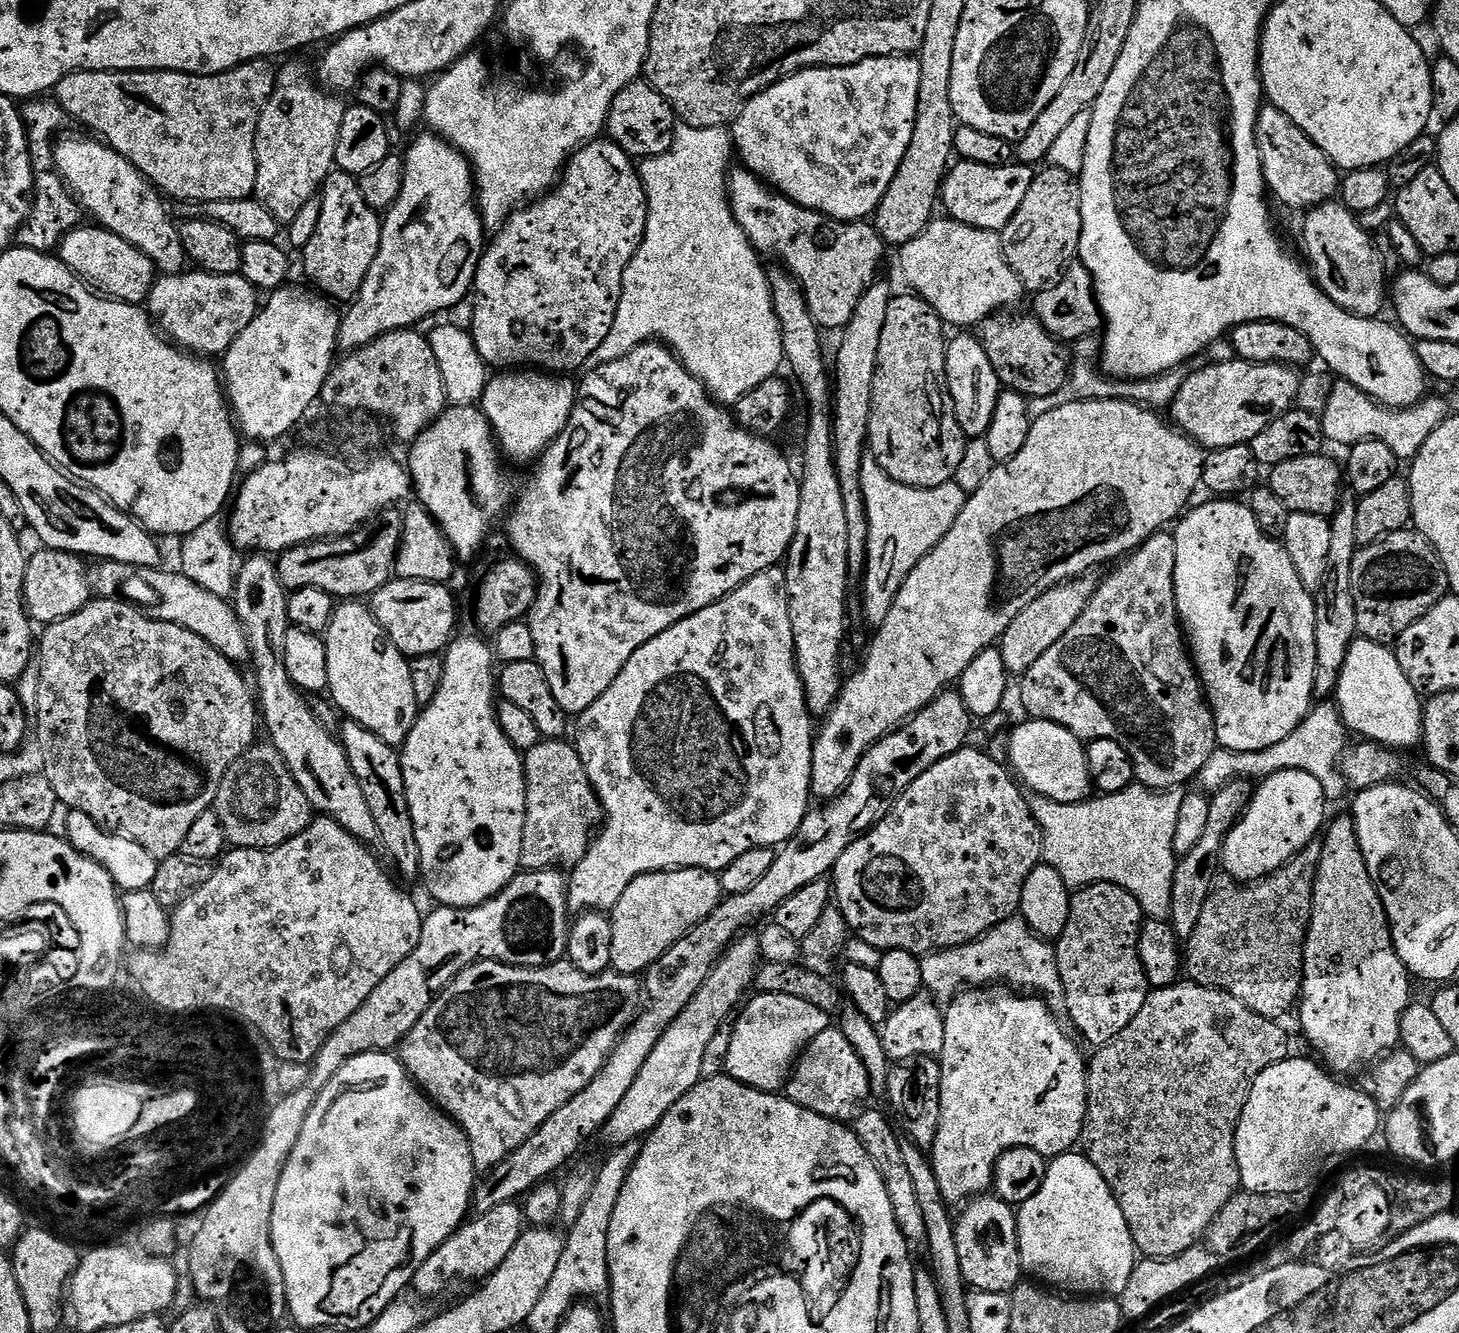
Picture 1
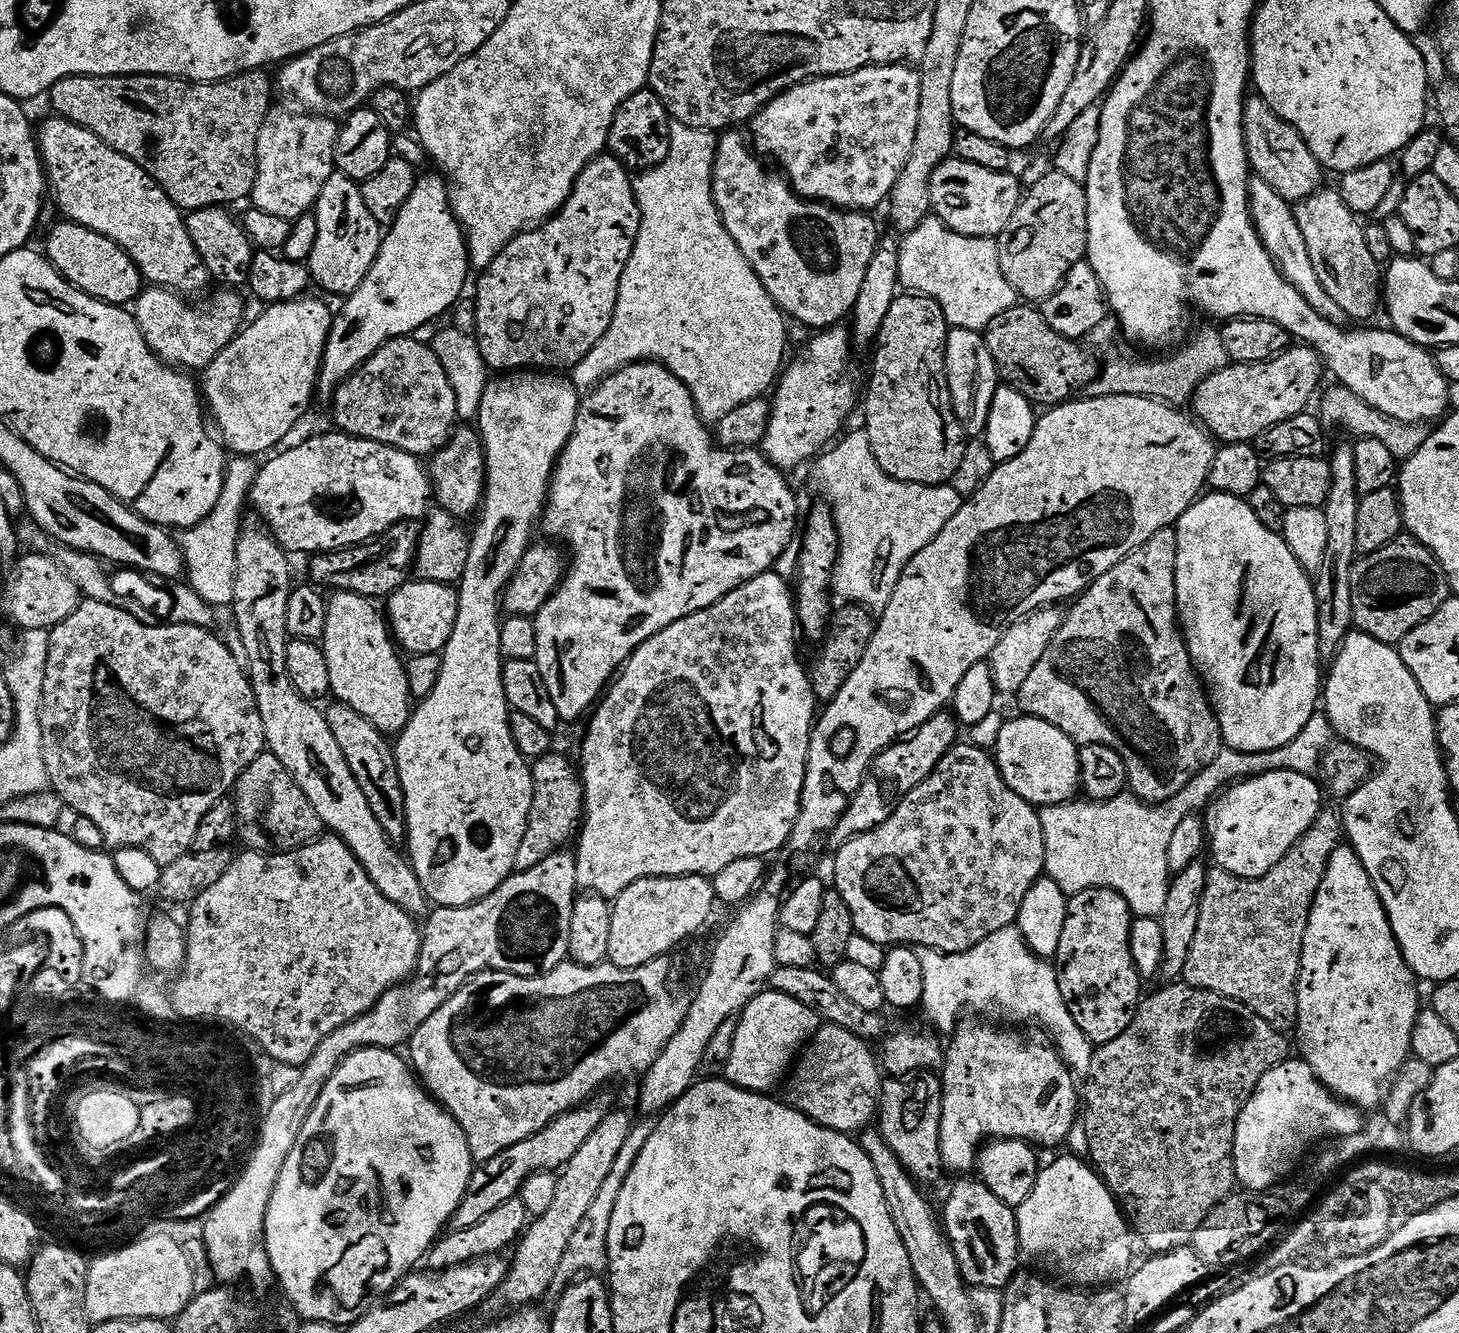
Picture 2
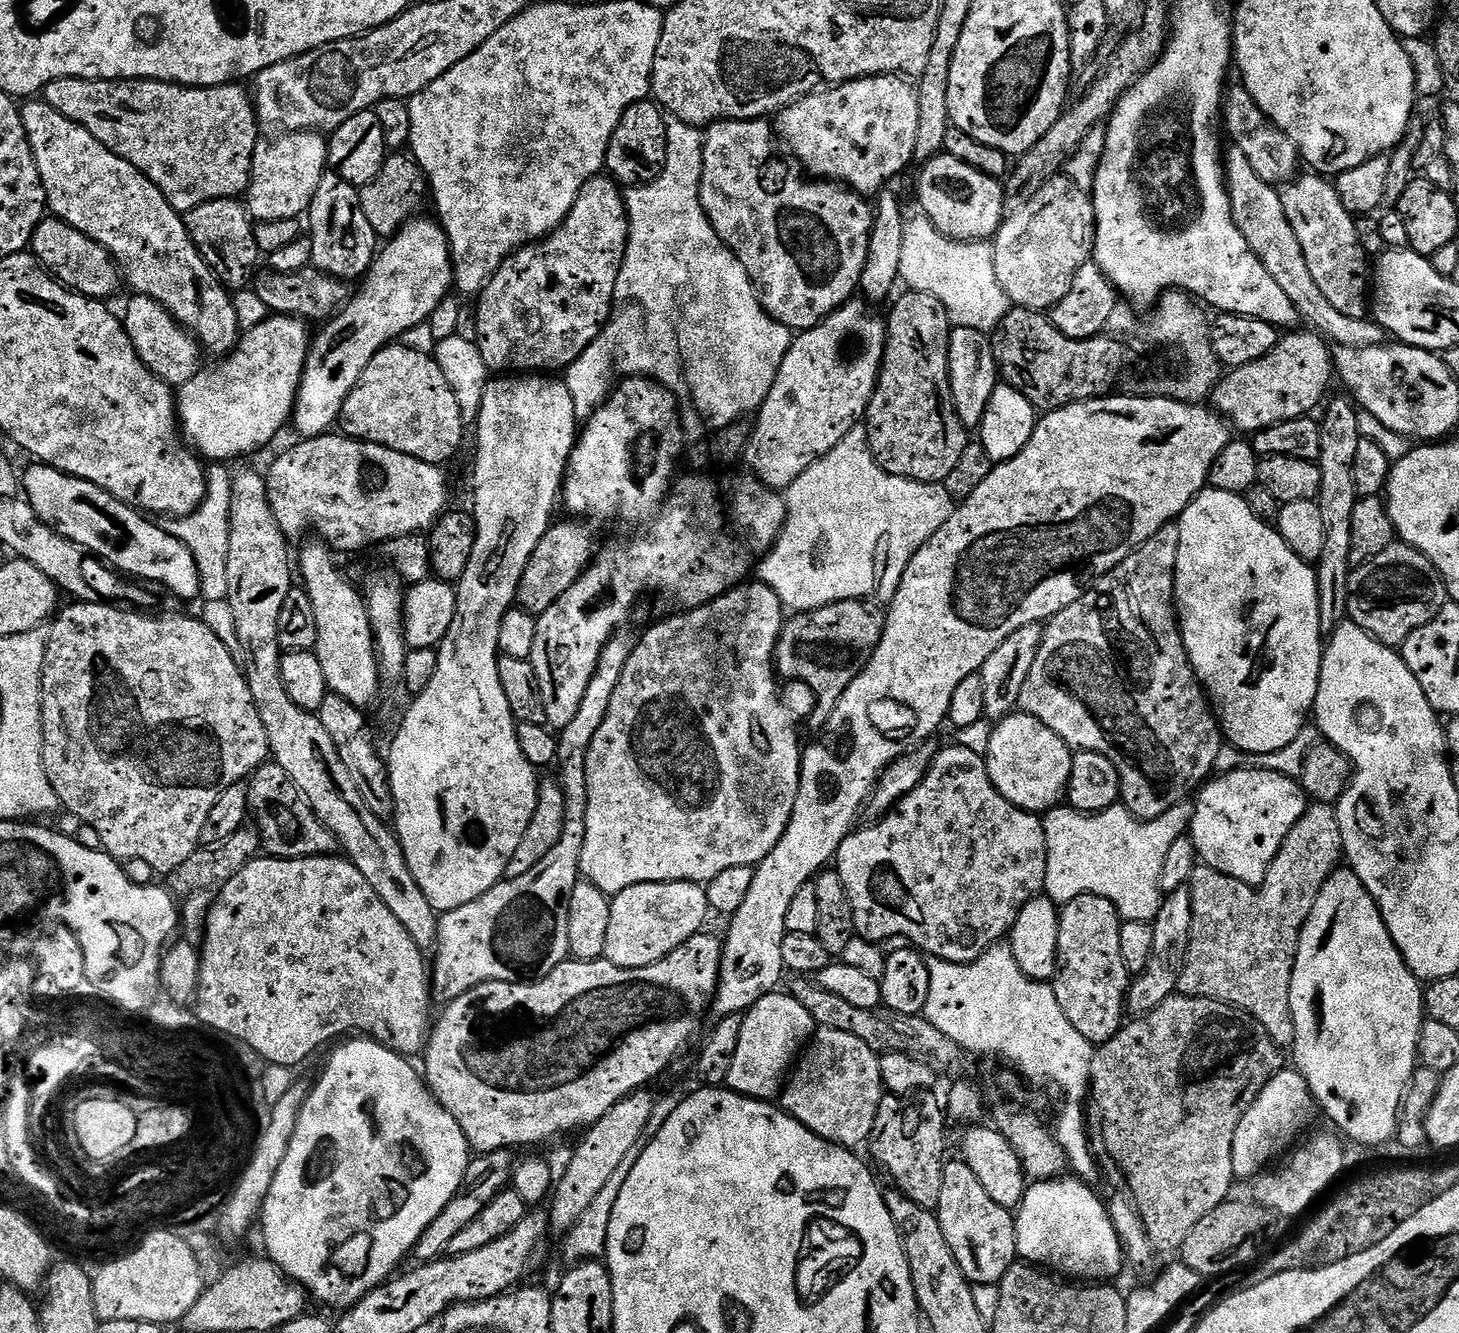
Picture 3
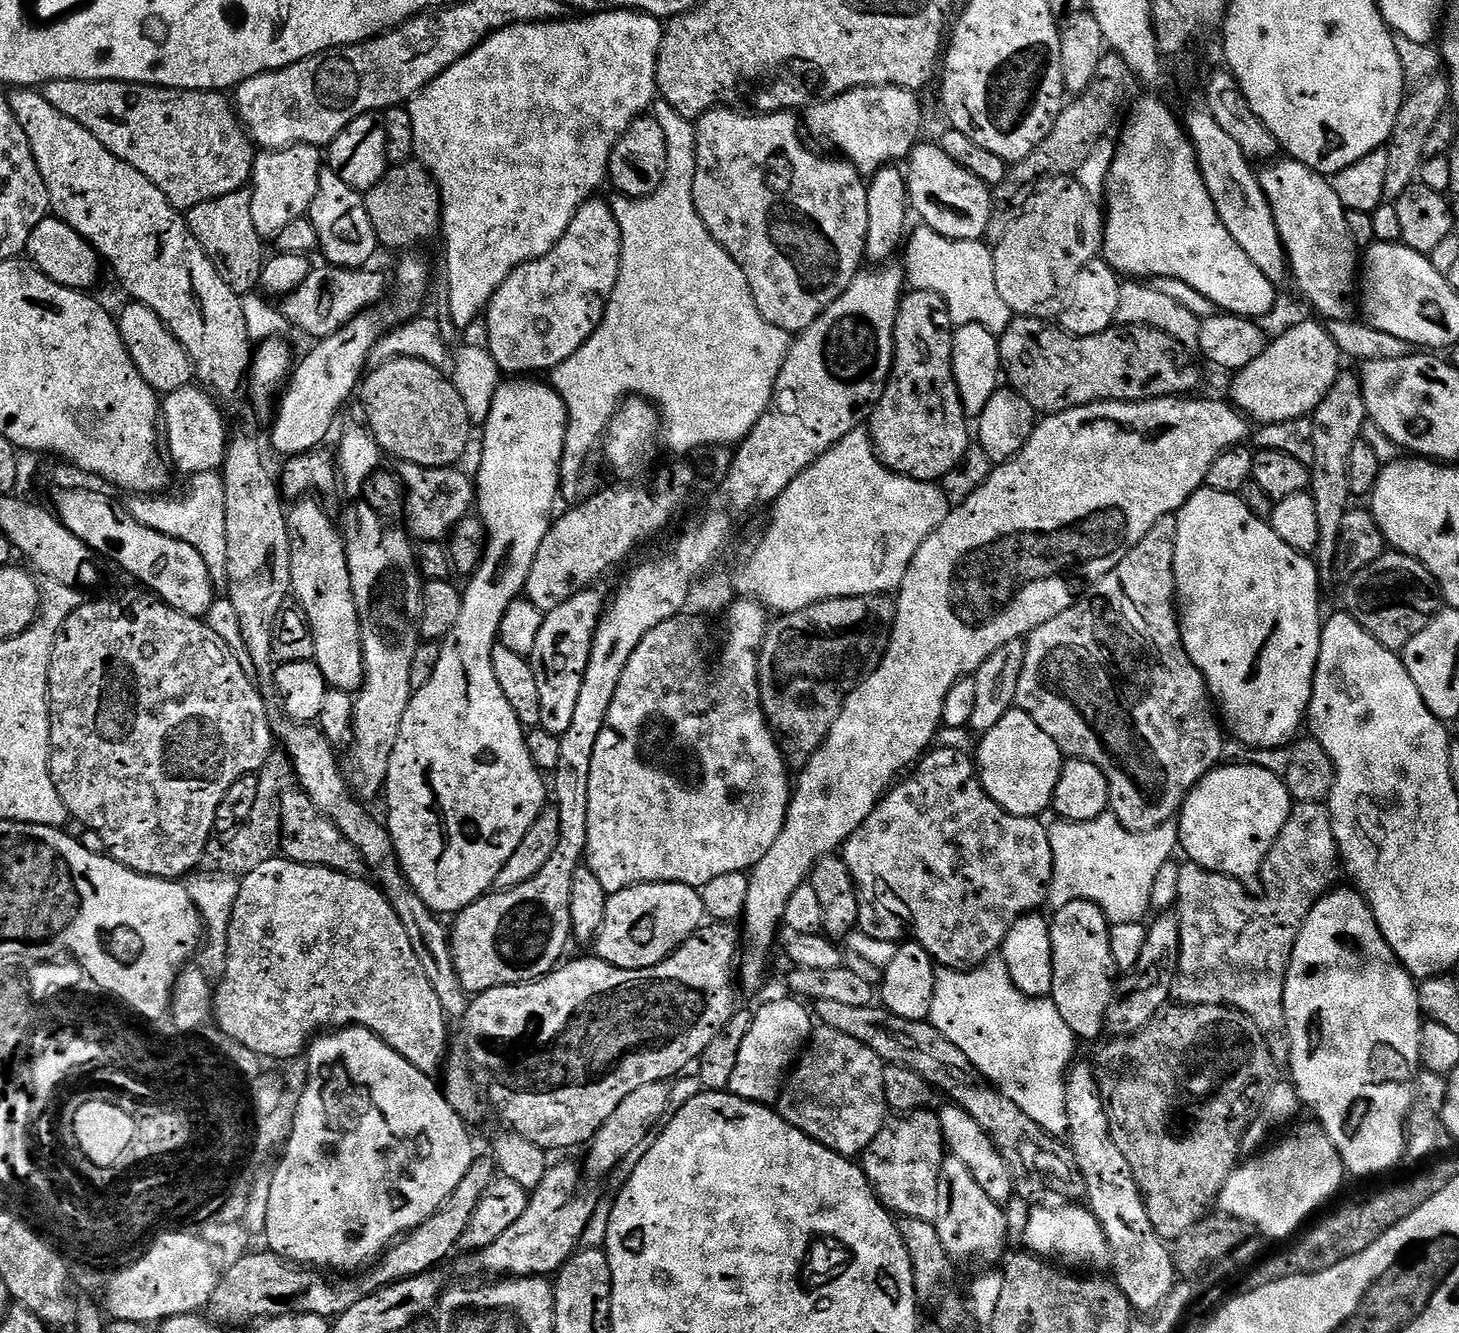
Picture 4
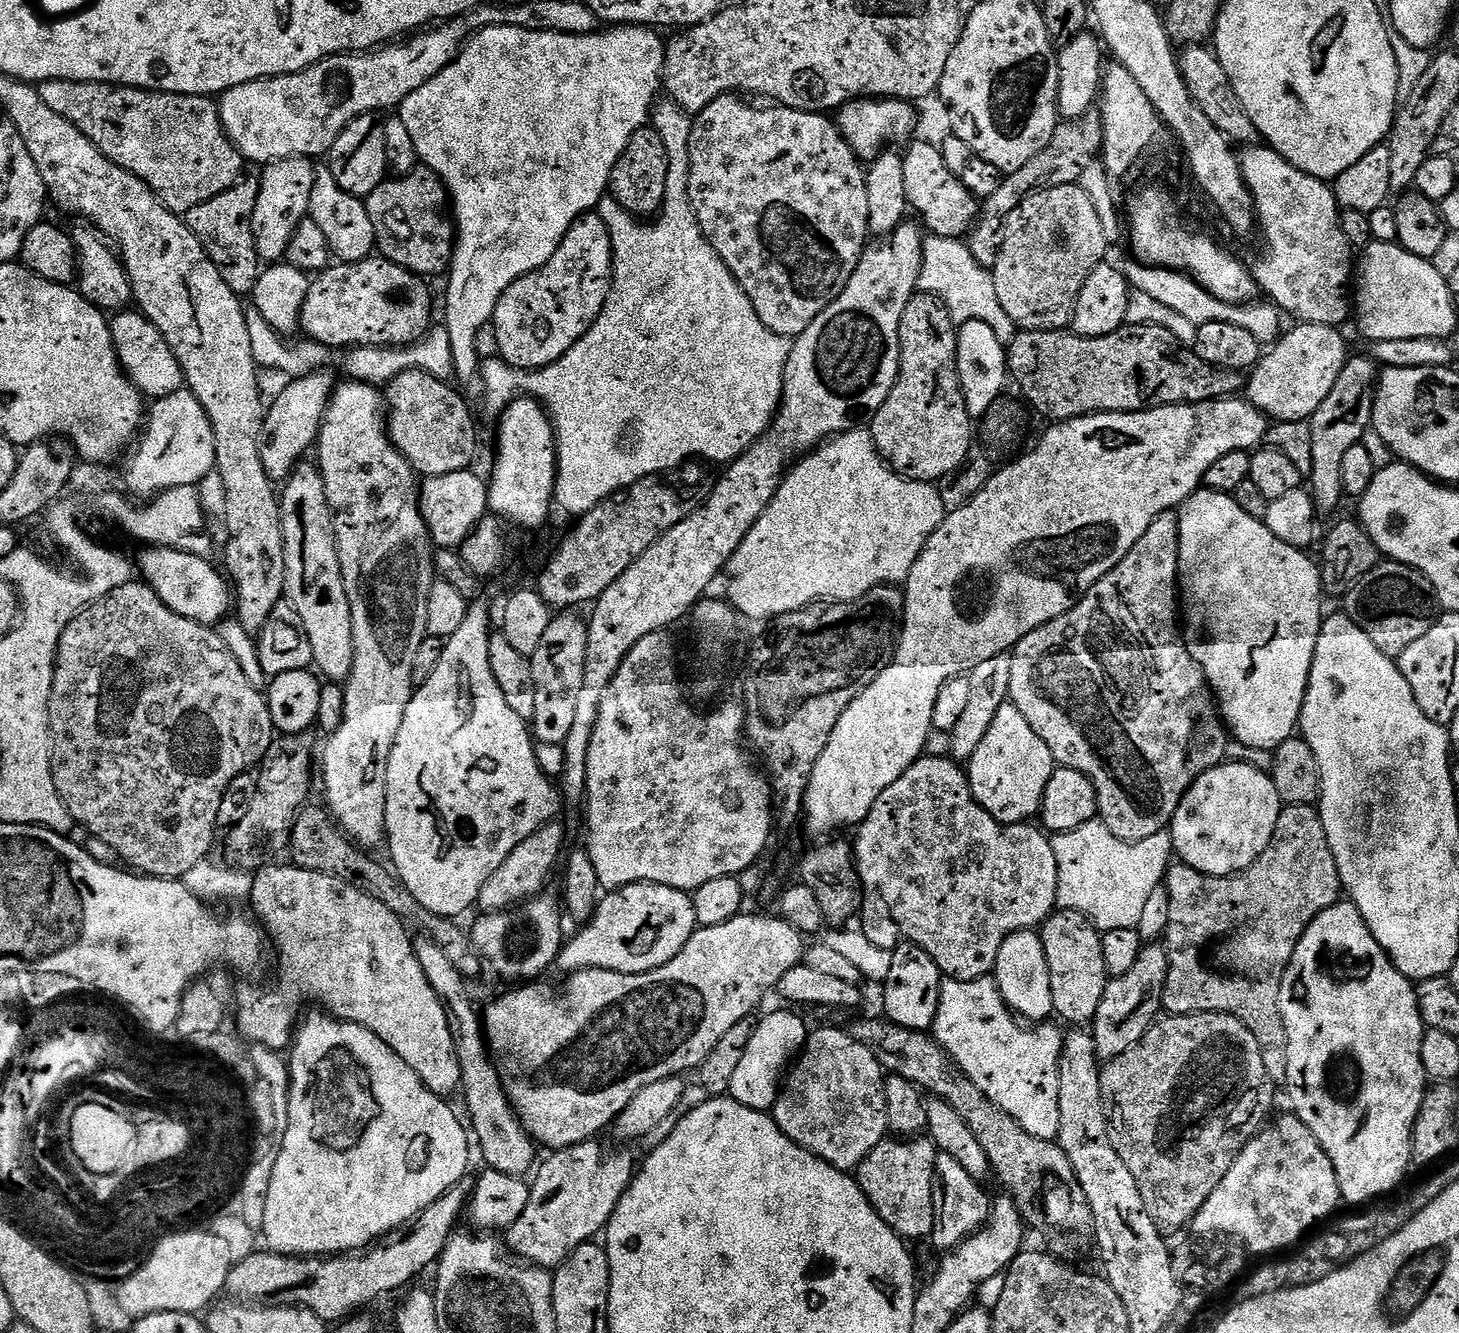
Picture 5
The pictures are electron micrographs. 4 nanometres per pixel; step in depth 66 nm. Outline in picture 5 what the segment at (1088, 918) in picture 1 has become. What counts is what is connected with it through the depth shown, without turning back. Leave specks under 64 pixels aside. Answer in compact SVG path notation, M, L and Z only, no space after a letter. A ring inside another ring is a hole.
M1056 910L1044 921L1039 934L1046 950L1046 962L1050 966L1053 1013L1069 1020L1072 1026L1091 1025L1110 979L1103 957L1100 929L1080 912Z

